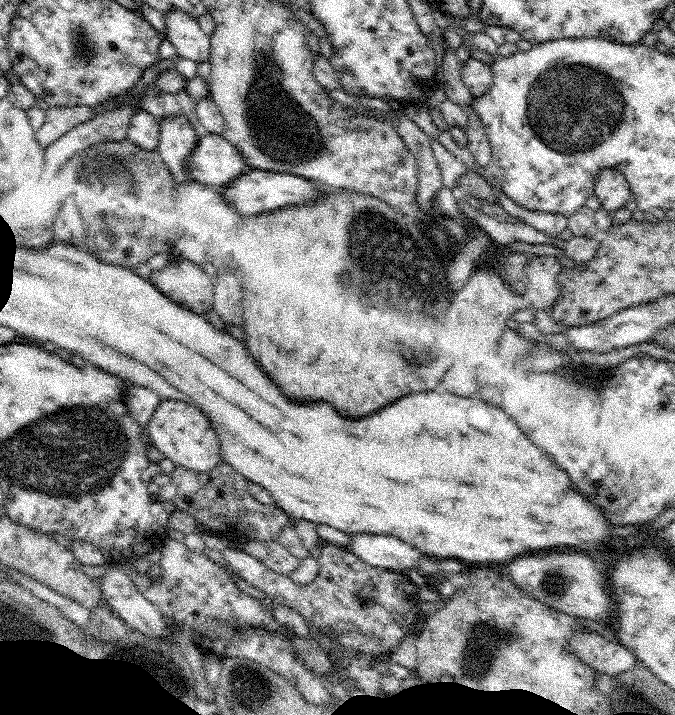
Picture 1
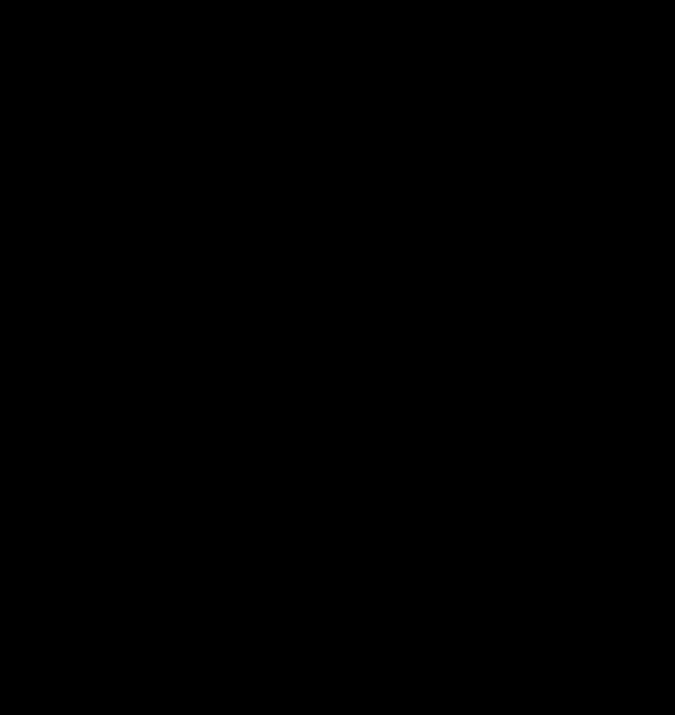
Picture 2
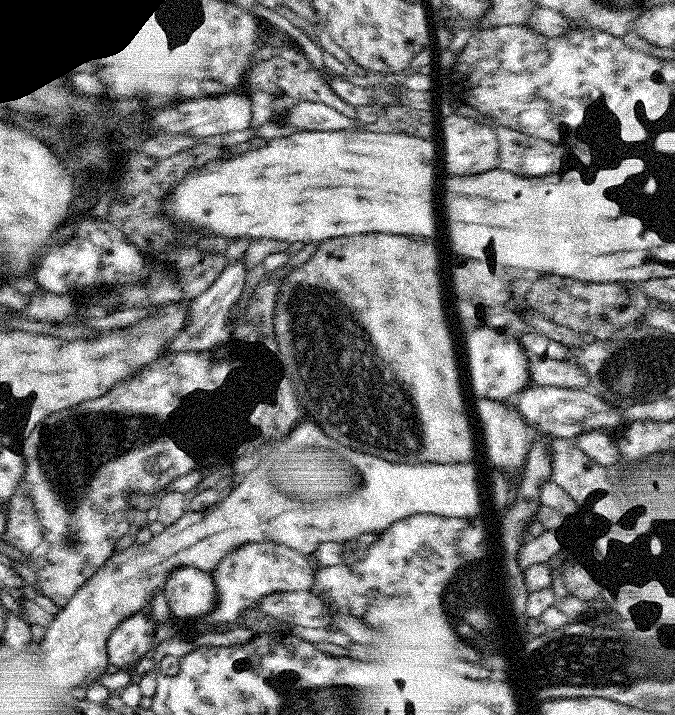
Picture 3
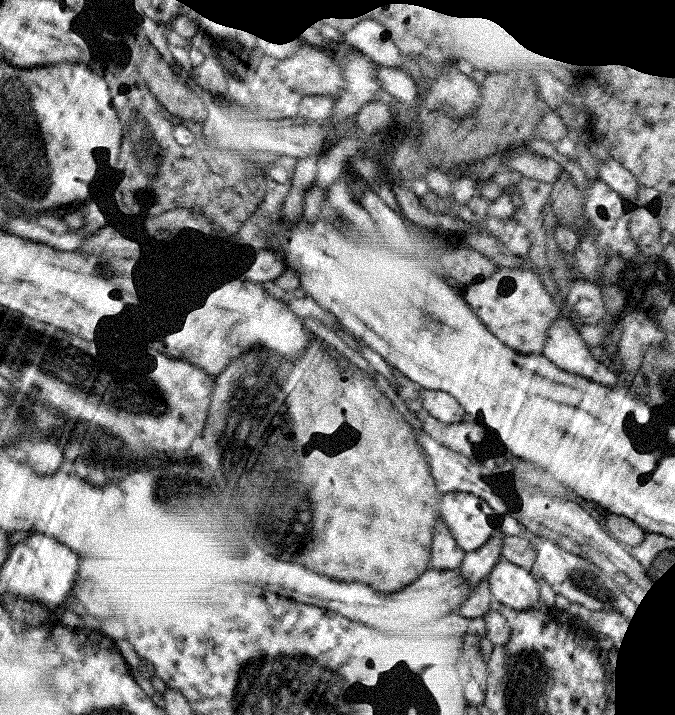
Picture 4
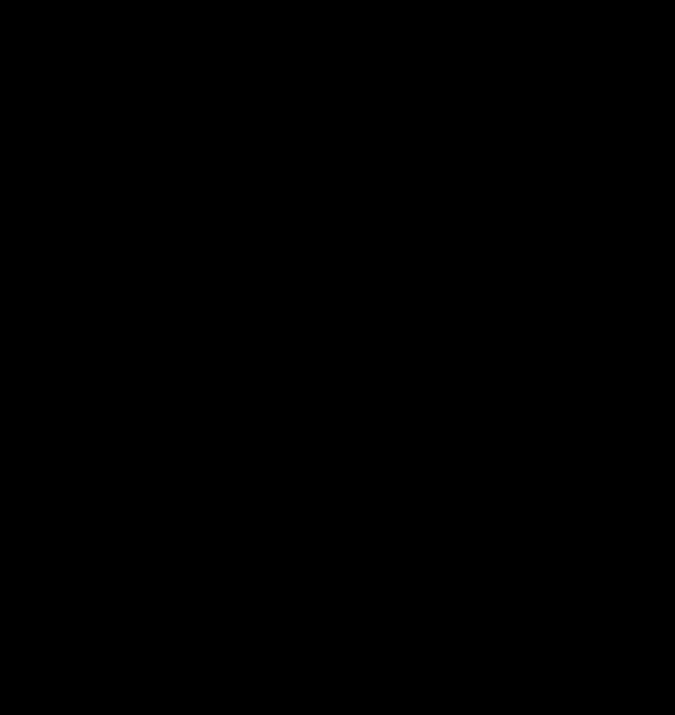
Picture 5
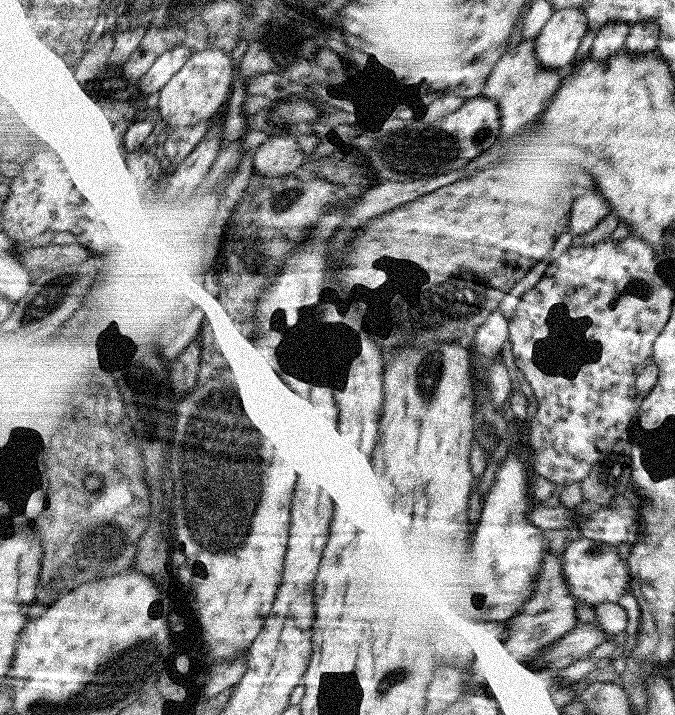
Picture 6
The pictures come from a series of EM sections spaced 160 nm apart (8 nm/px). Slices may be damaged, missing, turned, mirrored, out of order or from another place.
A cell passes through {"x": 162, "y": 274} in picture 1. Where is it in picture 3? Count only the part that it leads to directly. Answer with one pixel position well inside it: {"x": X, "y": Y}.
{"x": 482, "y": 285}

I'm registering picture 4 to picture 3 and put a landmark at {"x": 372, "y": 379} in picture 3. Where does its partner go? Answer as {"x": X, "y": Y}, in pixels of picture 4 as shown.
{"x": 274, "y": 455}

